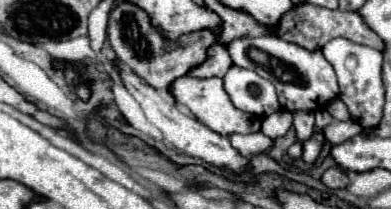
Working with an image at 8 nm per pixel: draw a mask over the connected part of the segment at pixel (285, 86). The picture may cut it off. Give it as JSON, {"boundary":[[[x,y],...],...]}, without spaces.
{"boundary":[[[260,36],[260,38],[236,38],[226,44],[234,66],[254,70],[262,78],[270,80],[278,90],[280,106],[288,112],[298,110],[320,110],[328,106],[332,98],[338,96],[338,82],[334,76],[334,68],[326,64],[322,52],[306,52],[296,44],[286,44],[276,36]]]}

